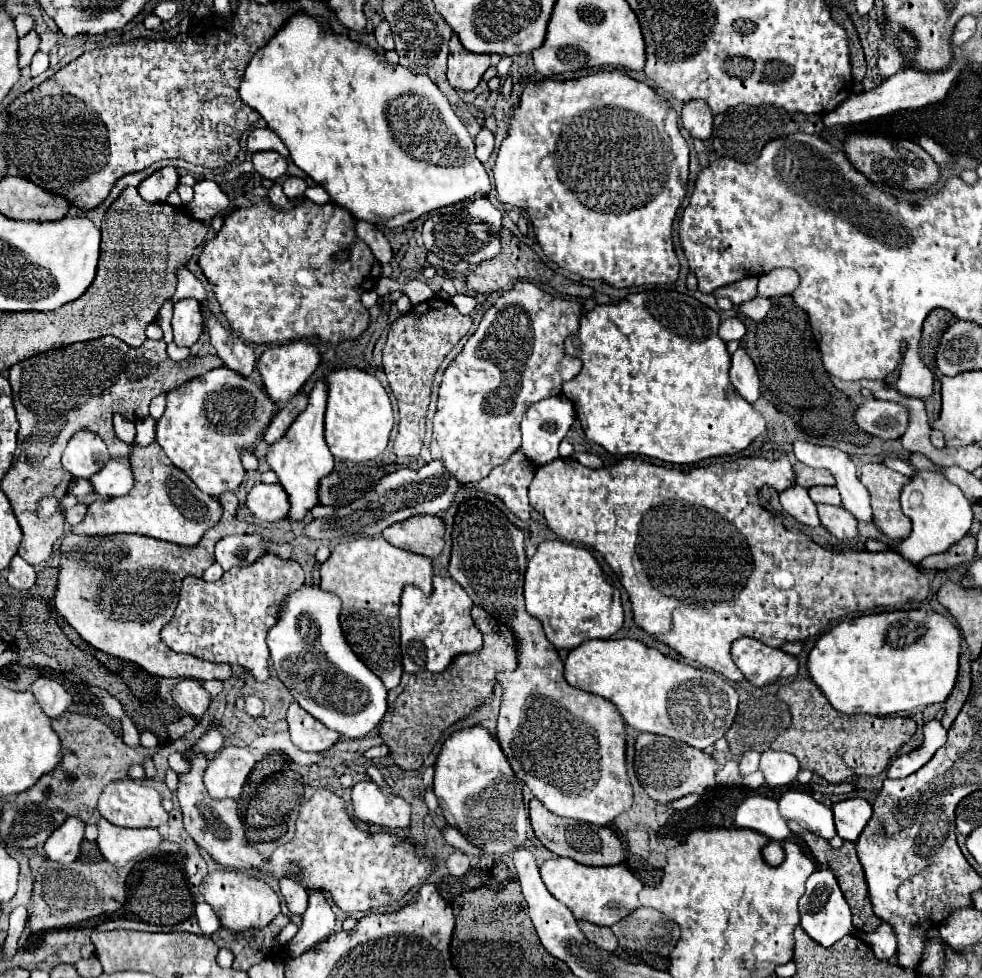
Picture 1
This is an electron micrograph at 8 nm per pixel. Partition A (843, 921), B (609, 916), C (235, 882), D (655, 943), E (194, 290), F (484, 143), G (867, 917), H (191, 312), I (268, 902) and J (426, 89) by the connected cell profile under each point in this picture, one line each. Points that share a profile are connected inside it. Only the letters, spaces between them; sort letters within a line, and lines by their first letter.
A
B
C I
D
E
F
G
H
J

